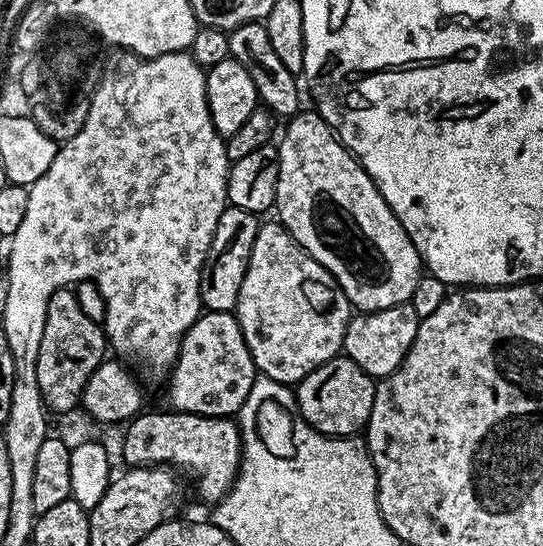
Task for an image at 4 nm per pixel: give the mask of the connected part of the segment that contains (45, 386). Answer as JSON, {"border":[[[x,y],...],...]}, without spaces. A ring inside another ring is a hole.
{"border":[[[76,289],[54,290],[47,304],[47,320],[43,324],[37,361],[42,403],[57,416],[78,408],[90,376],[106,361],[105,352],[107,353],[107,339],[102,323],[91,320],[83,313]]]}

